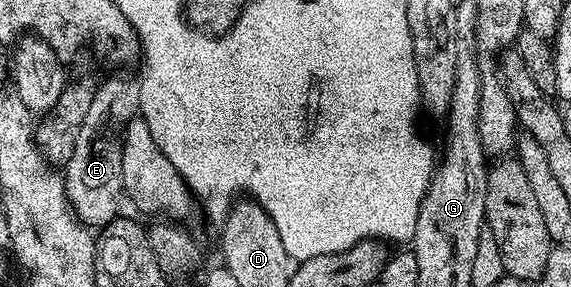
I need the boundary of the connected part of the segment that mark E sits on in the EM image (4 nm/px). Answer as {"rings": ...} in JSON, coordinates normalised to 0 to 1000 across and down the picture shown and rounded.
{"rings":[[[207,251],[201,272],[186,275],[179,303],[173,296],[165,317],[161,334],[161,362],[154,376],[154,394],[147,404],[147,436],[140,446],[140,463],[133,474],[133,516],[126,516],[126,544],[112,568],[112,617],[116,627],[116,693],[123,700],[123,725],[130,735],[137,770],[152,794],[177,794],[193,777],[198,760],[208,756],[210,735],[207,732],[217,718],[217,679],[214,672],[214,645],[217,641],[217,613],[214,610],[214,484],[210,470],[222,432],[226,432],[233,411],[243,394],[242,366],[245,362],[245,286],[240,268],[226,272],[224,261],[214,258],[221,251]]]}

